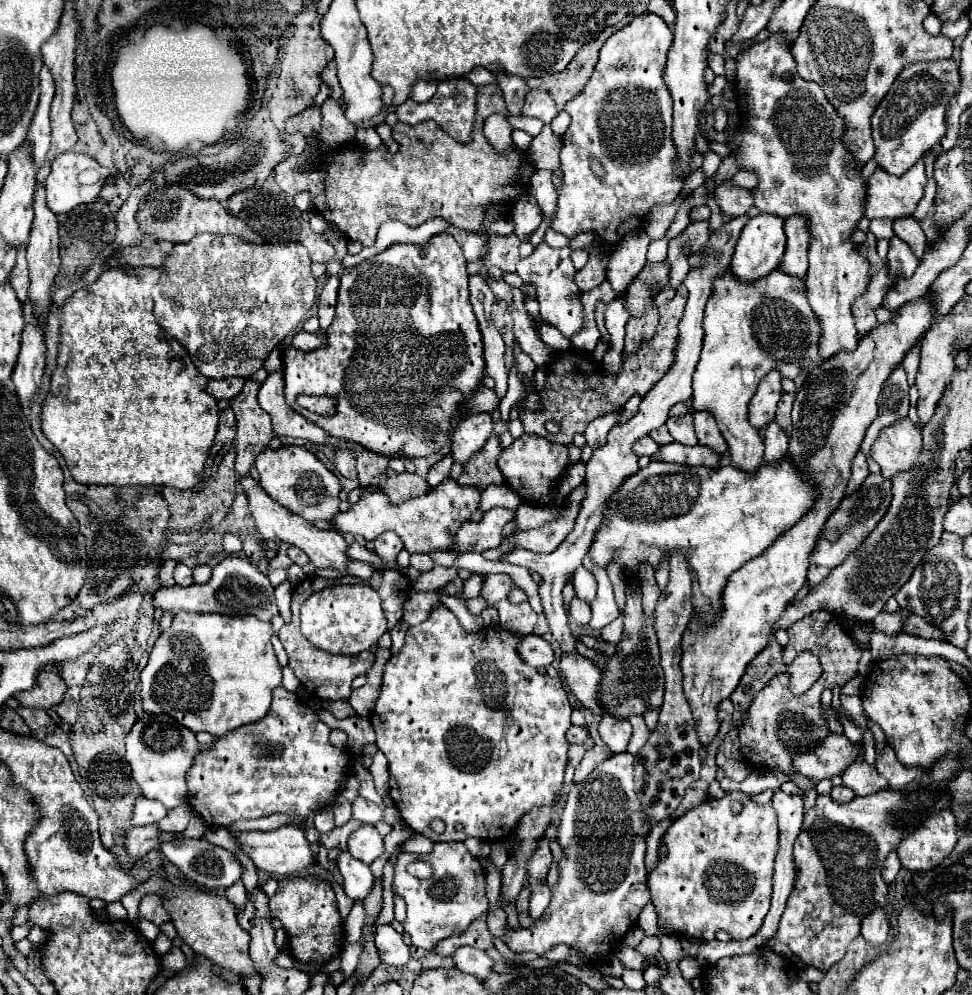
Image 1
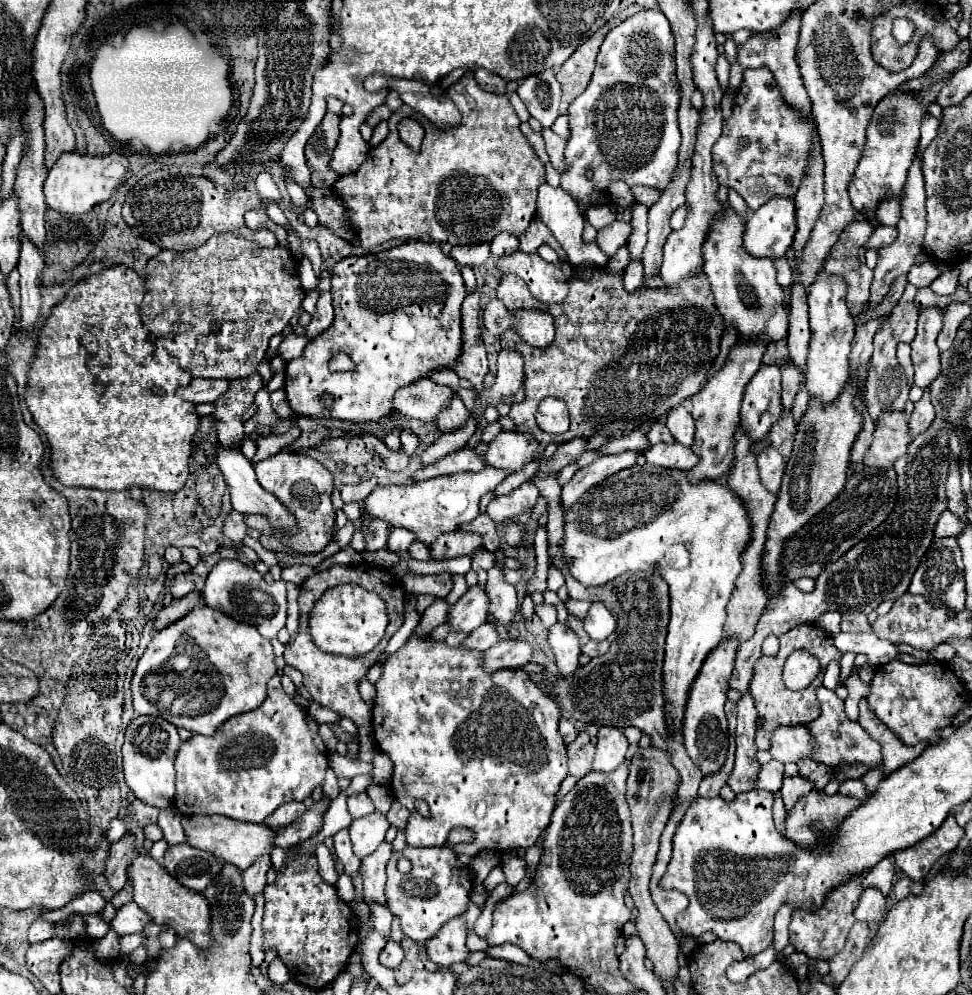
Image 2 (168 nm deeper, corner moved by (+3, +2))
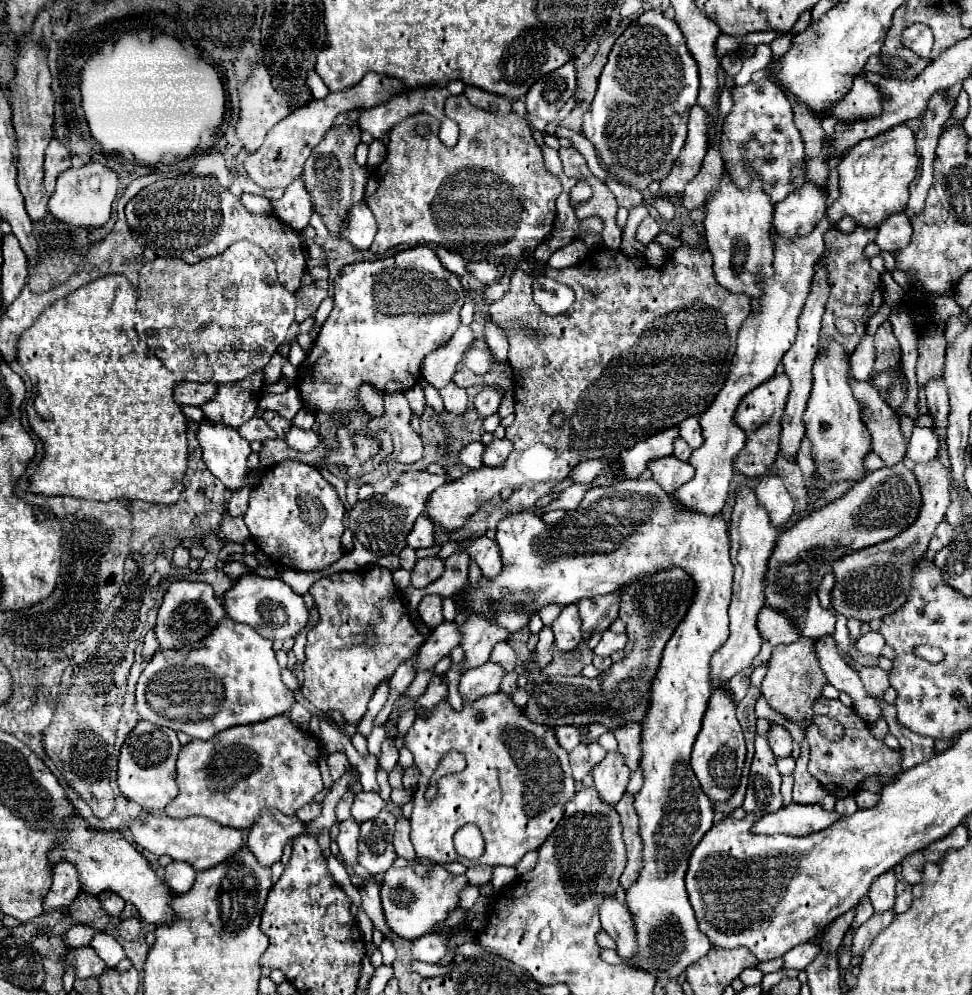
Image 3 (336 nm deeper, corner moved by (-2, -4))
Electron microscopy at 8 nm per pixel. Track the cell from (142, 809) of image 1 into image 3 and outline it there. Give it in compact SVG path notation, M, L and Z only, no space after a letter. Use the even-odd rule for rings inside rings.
M61 860L53 866L53 886L45 896L45 912L53 908L69 906L79 892L79 876L75 864L69 860Z

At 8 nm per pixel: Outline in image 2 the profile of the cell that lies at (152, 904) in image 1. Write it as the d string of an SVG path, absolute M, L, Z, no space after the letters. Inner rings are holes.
M128 902L128 904L124 904L124 906L116 912L116 916L114 916L114 920L112 920L112 928L114 928L120 936L124 936L124 934L142 932L142 928L144 928L148 922L150 922L148 914L146 914L144 910L140 910L140 908L136 906L136 902Z

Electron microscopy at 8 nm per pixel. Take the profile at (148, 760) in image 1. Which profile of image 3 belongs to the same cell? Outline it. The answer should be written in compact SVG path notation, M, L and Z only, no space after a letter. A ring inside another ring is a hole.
M141 720L133 728L127 742L123 744L121 756L119 756L117 784L119 784L119 790L123 792L123 796L127 796L129 800L141 804L147 810L165 808L179 792L177 774L175 774L175 762L177 762L179 748L181 748L181 744L177 740L177 734L167 728L167 764L151 764L151 722ZM149 766L151 766L151 776L145 776L145 774L149 774Z

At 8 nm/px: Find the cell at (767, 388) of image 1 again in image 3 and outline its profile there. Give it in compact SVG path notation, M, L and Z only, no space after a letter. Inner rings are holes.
M783 374L773 376L767 382L763 382L761 386L757 386L755 390L751 390L741 400L741 404L737 408L735 422L745 430L747 442L745 442L745 448L735 458L735 468L749 478L763 476L771 468L771 464L775 462L775 456L780 449L779 430L781 430L781 416L783 416L783 410L785 410L787 394L789 394L789 378L783 376Z

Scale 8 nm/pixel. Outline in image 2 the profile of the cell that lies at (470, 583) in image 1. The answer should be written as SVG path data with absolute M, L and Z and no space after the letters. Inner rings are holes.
M436 598L436 602L422 614L422 620L416 628L416 634L420 634L422 638L428 636L436 626L440 626L444 620L446 620L446 614L448 614L448 602L444 598Z

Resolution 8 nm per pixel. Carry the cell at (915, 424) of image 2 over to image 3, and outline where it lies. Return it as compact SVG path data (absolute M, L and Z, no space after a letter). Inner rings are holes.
M915 426L913 436L909 440L909 446L907 446L907 458L915 464L917 462L929 462L937 456L937 448L939 448L939 442L937 442L933 428Z

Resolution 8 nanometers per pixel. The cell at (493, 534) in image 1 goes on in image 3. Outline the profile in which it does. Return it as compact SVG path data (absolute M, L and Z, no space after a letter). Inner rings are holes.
M437 556L421 558L421 560L417 560L417 564L411 572L411 586L425 588L433 580L437 580L443 570L445 570L445 562L441 558L437 558Z

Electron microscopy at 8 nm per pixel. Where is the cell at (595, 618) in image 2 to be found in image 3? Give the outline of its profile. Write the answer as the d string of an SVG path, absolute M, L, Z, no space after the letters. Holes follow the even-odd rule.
M603 632L601 636L601 642L597 644L597 648L593 650L595 654L599 656L611 656L615 650L621 650L627 642L627 636L625 634L613 634L613 632Z

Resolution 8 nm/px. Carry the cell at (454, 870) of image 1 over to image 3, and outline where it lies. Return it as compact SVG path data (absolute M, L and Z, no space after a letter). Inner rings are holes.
M419 858L409 862L405 868L389 868L385 872L385 880L381 886L381 902L383 902L383 910L385 910L385 918L389 928L405 938L405 940L417 940L423 934L433 932L435 926L443 924L449 916L449 912L459 908L459 892L467 886L467 878L465 876L453 876L451 872L447 872L441 864L433 864L429 862L429 872L427 876L417 876L413 872L413 864L421 862Z

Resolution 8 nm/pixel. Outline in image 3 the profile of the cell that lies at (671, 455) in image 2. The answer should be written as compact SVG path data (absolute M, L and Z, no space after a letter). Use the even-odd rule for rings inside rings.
M665 456L649 462L647 466L653 472L653 478L661 484L665 492L675 492L679 486L689 482L695 474L695 468L689 462L679 460L677 456Z

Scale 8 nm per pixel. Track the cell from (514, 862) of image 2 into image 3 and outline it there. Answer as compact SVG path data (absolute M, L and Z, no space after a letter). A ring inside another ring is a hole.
M497 866L497 868L493 868L493 880L491 880L491 884L493 884L493 888L497 892L513 886L513 880L517 880L517 870L515 868L509 868L509 866Z

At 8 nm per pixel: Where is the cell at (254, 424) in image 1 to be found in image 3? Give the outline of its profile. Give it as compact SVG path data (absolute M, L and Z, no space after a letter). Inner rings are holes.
M255 372L241 384L221 384L217 396L201 406L211 424L225 424L237 430L255 416L263 388L263 372Z

